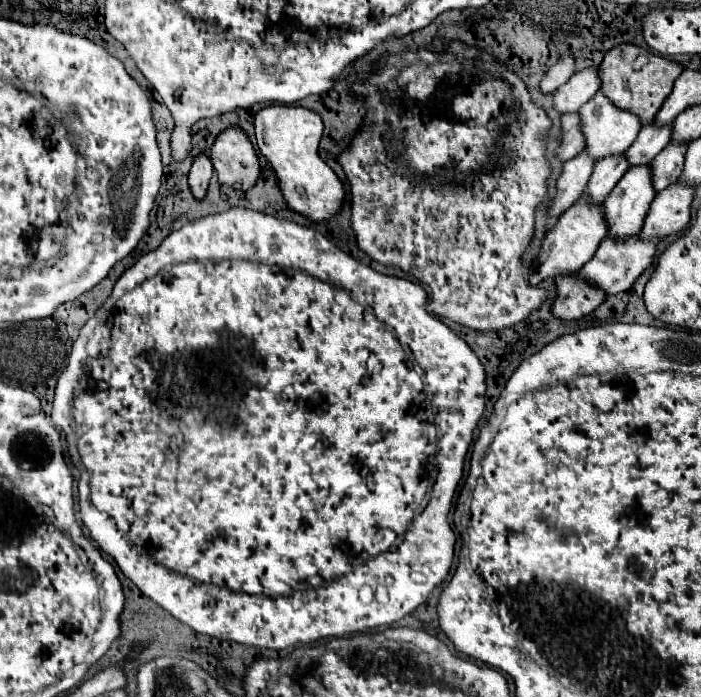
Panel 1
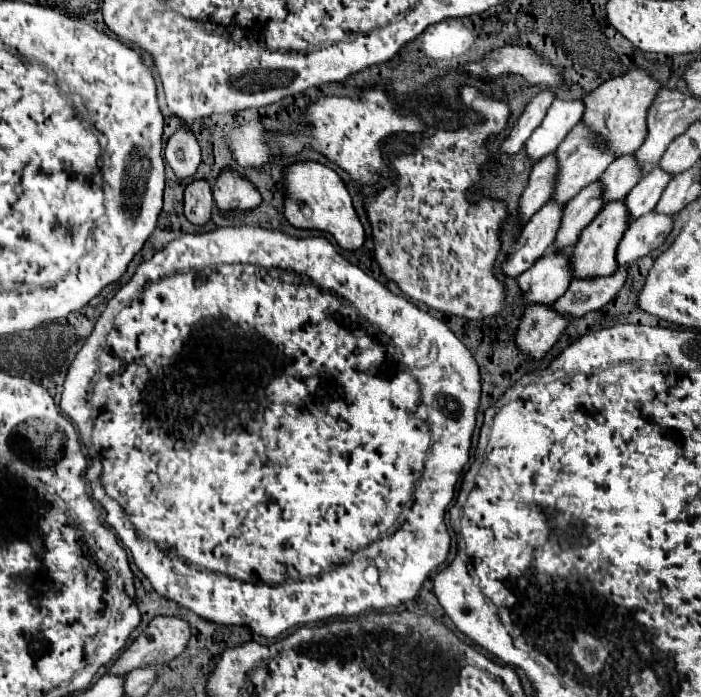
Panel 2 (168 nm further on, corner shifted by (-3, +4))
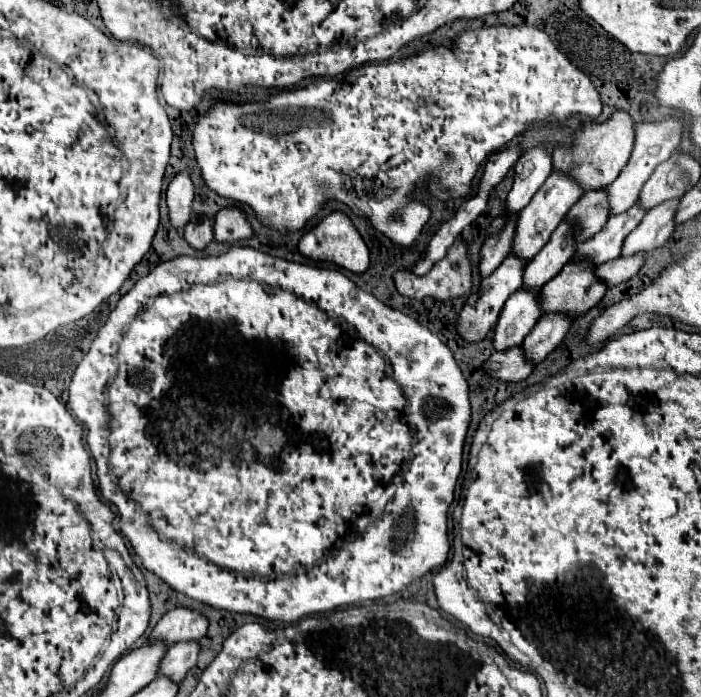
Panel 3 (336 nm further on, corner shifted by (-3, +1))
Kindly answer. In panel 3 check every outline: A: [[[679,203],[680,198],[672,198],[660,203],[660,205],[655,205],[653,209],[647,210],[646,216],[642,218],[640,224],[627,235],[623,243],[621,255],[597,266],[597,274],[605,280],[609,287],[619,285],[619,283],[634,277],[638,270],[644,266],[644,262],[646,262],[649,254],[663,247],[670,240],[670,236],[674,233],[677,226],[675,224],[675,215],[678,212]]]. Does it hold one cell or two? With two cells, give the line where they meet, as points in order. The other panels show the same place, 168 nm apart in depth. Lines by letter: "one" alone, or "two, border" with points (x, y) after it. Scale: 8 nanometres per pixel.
A: two, border (649, 253), (647, 251), (638, 251), (621, 255)

